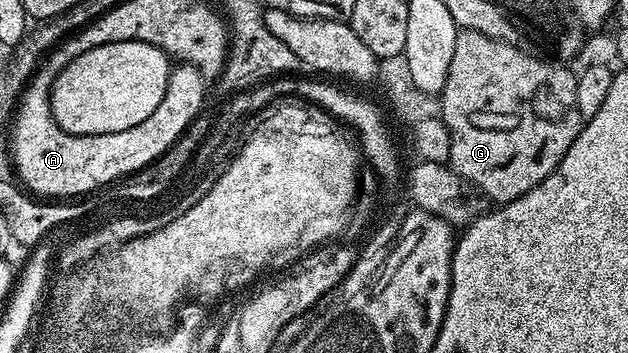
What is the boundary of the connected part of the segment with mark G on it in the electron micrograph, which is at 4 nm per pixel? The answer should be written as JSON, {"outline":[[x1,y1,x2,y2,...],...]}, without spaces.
{"outline":[[461,31,442,91,442,119,450,130,452,171,485,197,488,195,496,200,492,202,516,200,541,184,562,162,566,150,570,150,582,127,578,114,576,76,568,68,571,67,548,58,531,56,529,52,481,32]]}

